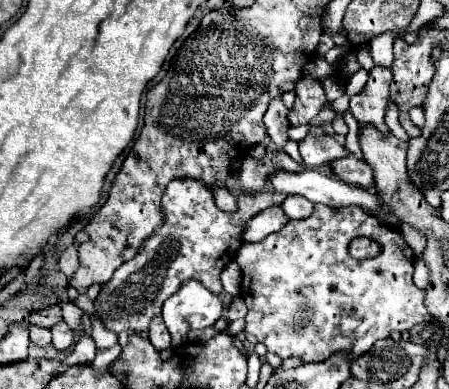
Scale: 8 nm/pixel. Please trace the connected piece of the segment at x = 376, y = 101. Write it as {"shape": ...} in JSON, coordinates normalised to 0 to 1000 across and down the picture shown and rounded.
{"shape":[[[831,175],[822,185],[822,206],[813,226],[795,247],[782,247],[777,288],[791,298],[800,334],[808,324],[835,324],[849,344],[866,344],[853,293],[857,293],[857,272],[866,257],[871,201],[875,190],[866,175]]]}

